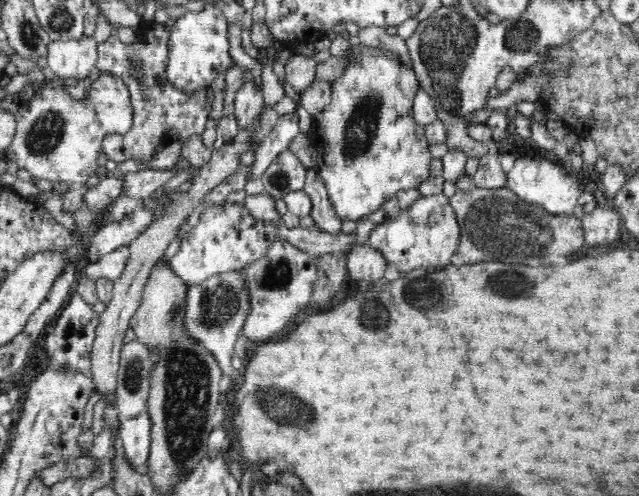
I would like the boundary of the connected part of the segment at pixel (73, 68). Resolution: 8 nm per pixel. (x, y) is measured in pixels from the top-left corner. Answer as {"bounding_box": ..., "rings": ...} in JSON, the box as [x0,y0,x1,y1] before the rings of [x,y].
{"bounding_box":[46,36,97,79],"rings":[[[94,36],[52,41],[46,46],[48,67],[60,79],[86,79],[97,62]]]}

